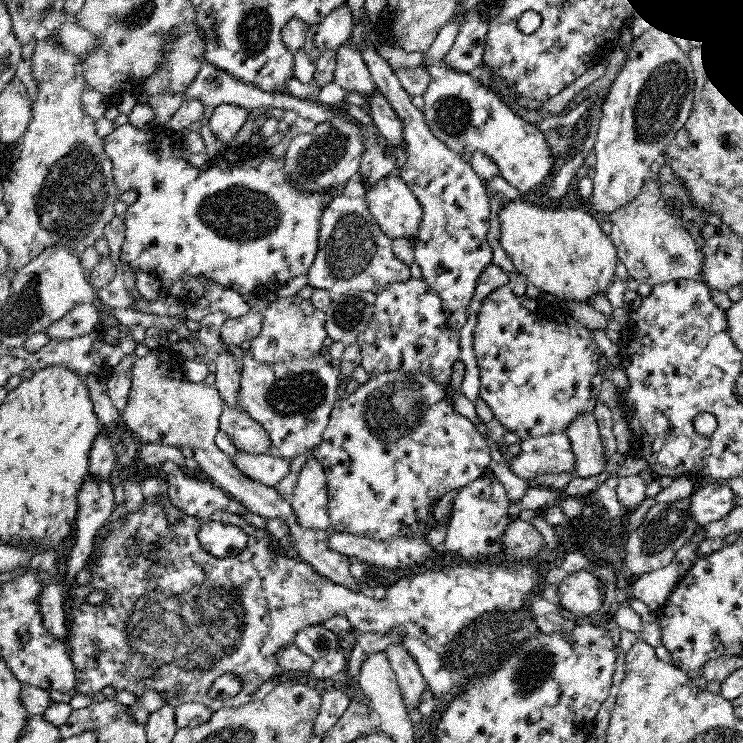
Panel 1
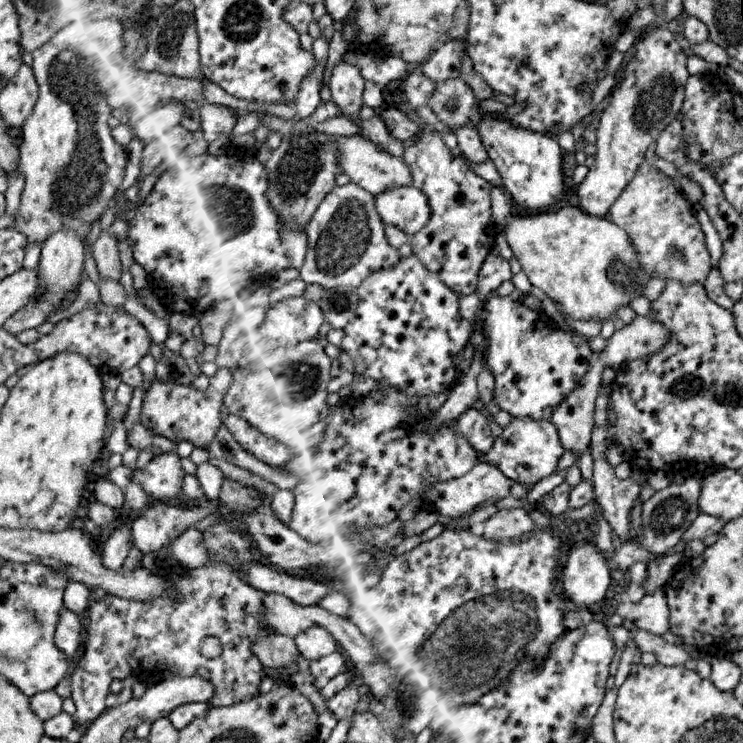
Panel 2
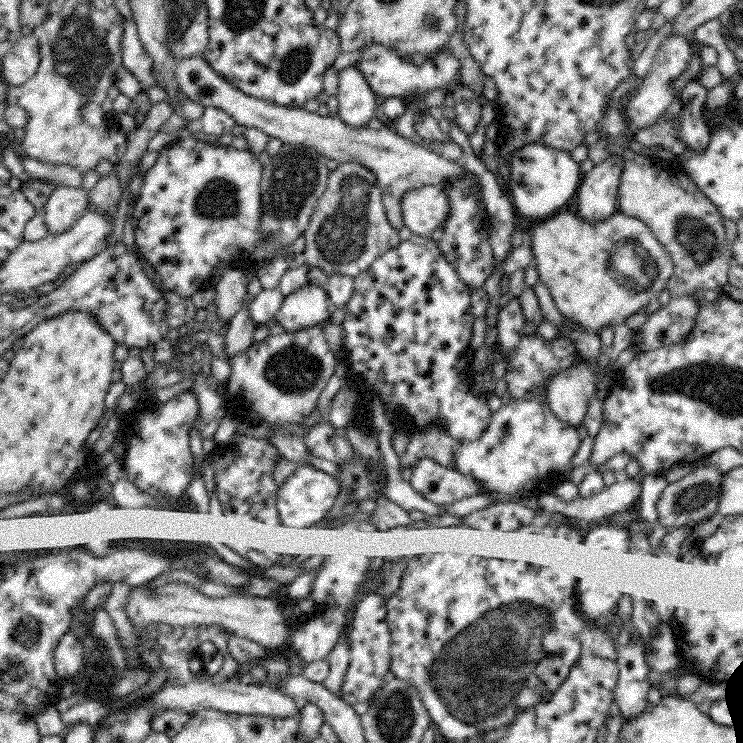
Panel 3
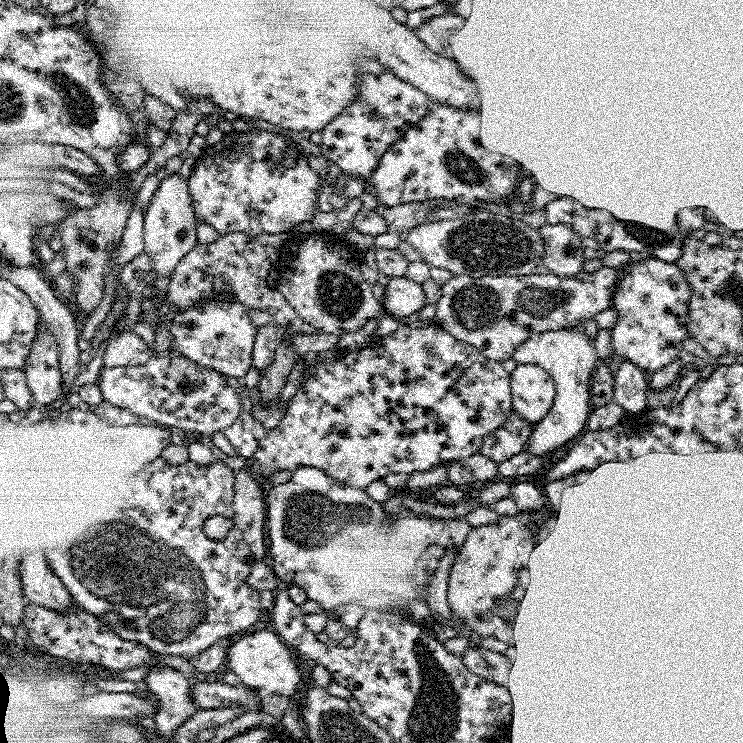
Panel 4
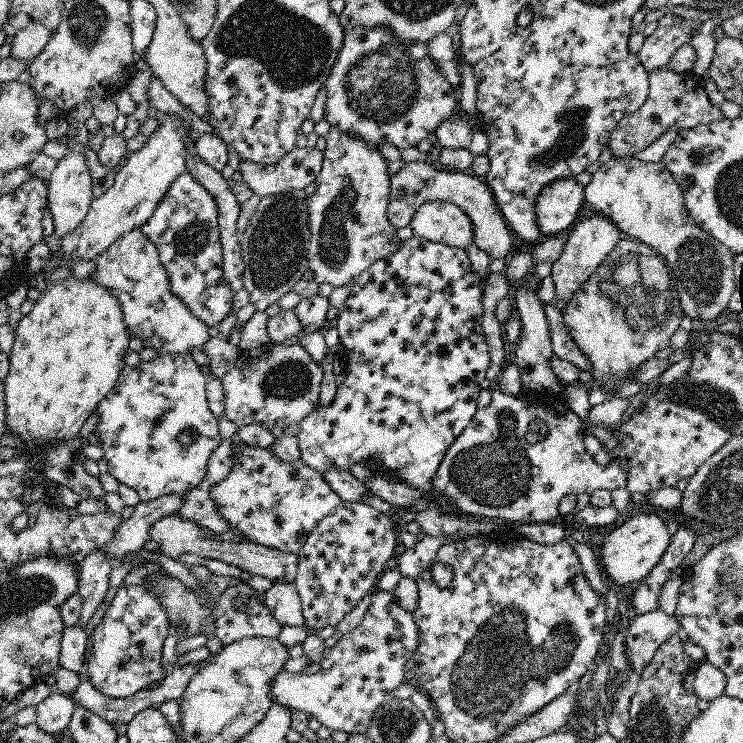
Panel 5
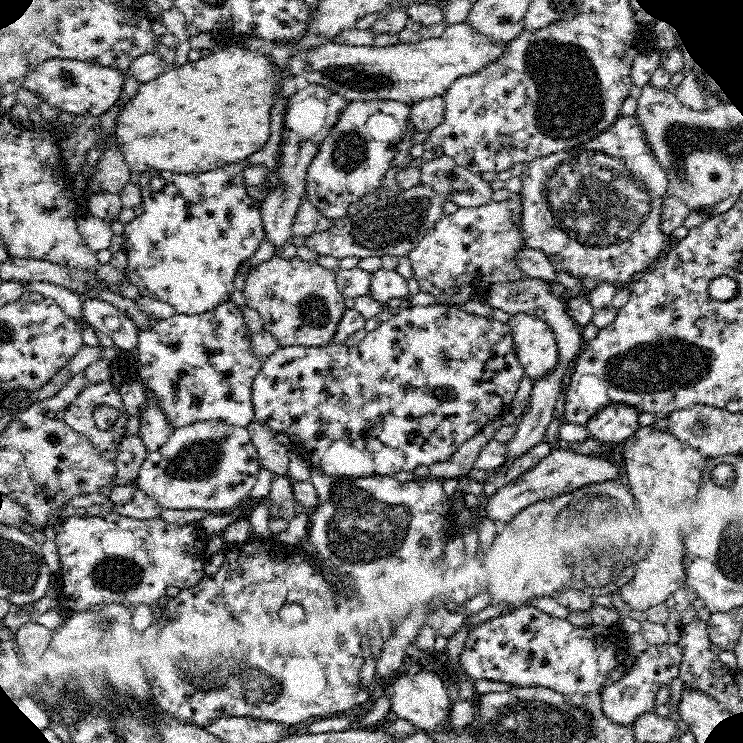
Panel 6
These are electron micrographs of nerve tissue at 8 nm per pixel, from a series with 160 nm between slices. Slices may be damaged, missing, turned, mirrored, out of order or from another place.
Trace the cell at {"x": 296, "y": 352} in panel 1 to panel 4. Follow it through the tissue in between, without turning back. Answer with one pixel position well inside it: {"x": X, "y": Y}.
{"x": 403, "y": 299}

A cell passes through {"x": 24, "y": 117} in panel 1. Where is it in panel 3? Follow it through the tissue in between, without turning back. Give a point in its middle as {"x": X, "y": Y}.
{"x": 21, "y": 65}

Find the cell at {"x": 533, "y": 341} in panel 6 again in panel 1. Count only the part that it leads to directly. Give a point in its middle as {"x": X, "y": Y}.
{"x": 395, "y": 207}

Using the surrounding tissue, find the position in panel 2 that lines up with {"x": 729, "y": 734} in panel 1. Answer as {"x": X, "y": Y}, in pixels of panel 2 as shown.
{"x": 726, "y": 728}

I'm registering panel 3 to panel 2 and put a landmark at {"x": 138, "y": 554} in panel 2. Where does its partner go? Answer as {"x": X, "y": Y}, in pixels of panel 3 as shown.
{"x": 134, "y": 563}

